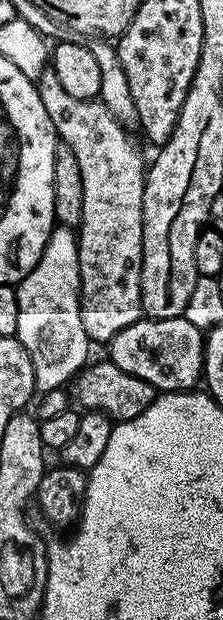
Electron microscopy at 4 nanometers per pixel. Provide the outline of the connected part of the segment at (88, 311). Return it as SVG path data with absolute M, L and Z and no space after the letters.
M50 66L45 67L35 81L38 94L42 98L42 106L46 106L46 114L50 114L50 122L54 126L57 137L65 144L70 146L70 150L74 150L74 158L78 158L78 166L82 170L82 218L78 229L78 266L80 267L80 282L78 291L80 294L80 317L82 318L82 330L86 330L89 341L107 342L114 338L114 334L118 334L118 330L126 330L126 326L130 326L134 321L141 319L142 309L140 307L140 283L142 282L142 230L144 229L144 178L146 175L146 160L140 157L138 149L132 145L132 140L127 136L125 125L119 124L110 110L106 110L106 106L101 100L83 100L82 98L70 98L70 94L66 94L66 90L62 90L62 82L58 82L58 74Z

